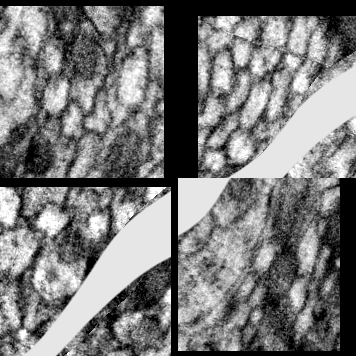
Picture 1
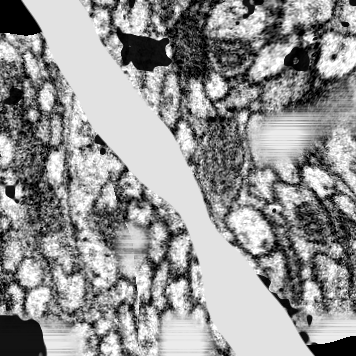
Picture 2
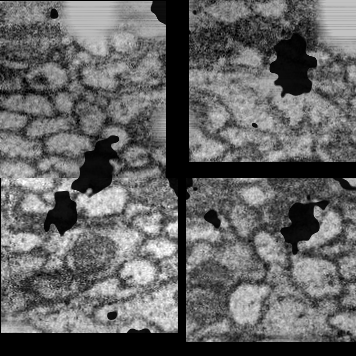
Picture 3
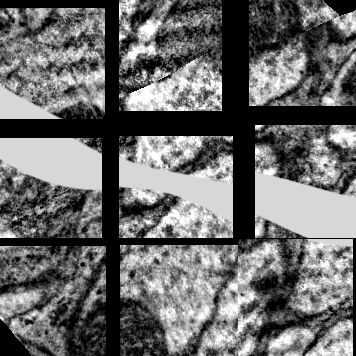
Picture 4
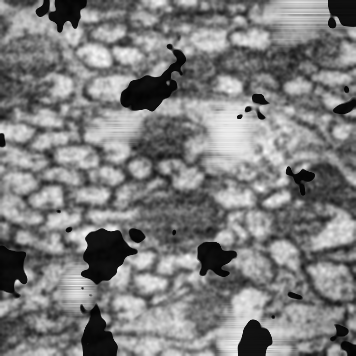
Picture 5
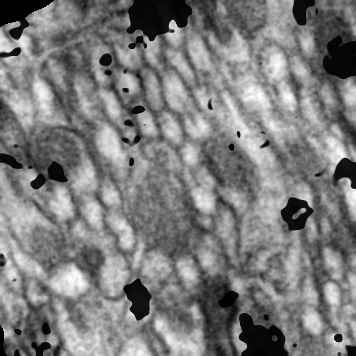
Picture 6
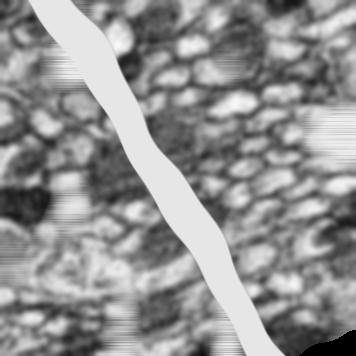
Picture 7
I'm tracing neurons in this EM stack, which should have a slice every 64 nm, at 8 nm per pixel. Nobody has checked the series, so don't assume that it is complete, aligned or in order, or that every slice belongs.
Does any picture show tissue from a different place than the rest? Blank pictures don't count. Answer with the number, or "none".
4

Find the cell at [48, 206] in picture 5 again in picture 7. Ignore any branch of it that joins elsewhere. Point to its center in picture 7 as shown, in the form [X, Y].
[287, 133]

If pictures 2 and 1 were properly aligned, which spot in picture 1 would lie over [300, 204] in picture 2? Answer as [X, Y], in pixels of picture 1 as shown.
[86, 85]

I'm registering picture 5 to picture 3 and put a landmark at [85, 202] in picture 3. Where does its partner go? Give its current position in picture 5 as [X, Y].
[69, 237]

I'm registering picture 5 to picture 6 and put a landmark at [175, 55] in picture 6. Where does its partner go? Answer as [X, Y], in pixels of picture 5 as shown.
[50, 140]

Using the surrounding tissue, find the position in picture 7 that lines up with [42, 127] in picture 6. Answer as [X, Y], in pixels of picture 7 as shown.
[265, 41]

